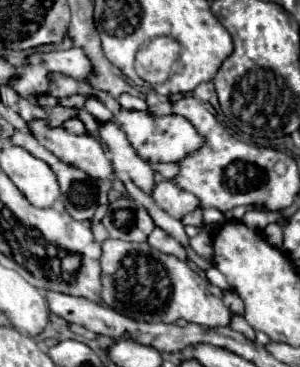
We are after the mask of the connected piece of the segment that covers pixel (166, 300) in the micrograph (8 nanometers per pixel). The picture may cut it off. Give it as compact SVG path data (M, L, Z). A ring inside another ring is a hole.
M104 240L102 242L102 300L112 310L138 322L166 322L178 318L204 326L228 326L230 310L216 296L208 294L206 278L196 274L186 262L170 254L160 254L148 242ZM138 256L138 258L128 258Z

